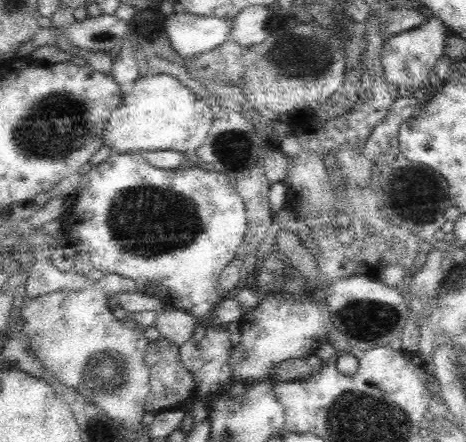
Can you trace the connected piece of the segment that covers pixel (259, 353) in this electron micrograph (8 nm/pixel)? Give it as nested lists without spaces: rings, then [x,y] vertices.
[[[264,296],[261,305],[255,309],[245,311],[243,319],[238,323],[241,329],[241,342],[233,347],[230,352],[231,370],[233,383],[240,381],[244,385],[257,382],[263,377],[268,377],[270,372],[275,369],[275,364],[287,362],[291,359],[302,359],[315,355],[323,342],[328,342],[328,335],[333,324],[330,318],[330,312],[318,296],[317,299],[273,299],[273,296]]]

